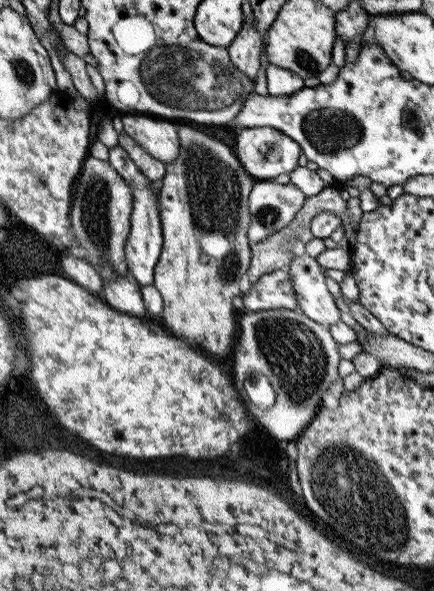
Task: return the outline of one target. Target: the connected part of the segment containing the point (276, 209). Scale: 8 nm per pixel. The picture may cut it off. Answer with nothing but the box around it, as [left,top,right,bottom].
[249,180,307,242]

